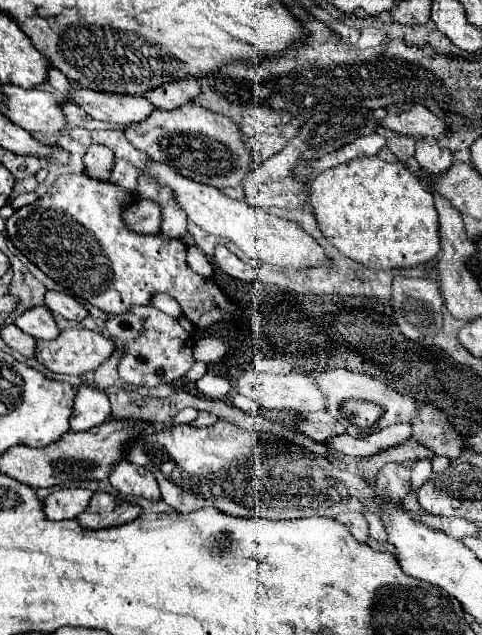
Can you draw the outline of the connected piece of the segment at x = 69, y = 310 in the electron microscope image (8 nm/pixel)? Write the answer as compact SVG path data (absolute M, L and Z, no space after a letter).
M49 290L46 293L46 307L52 313L62 315L64 319L72 319L72 321L82 321L88 317L88 311L84 309L84 305L64 291Z

